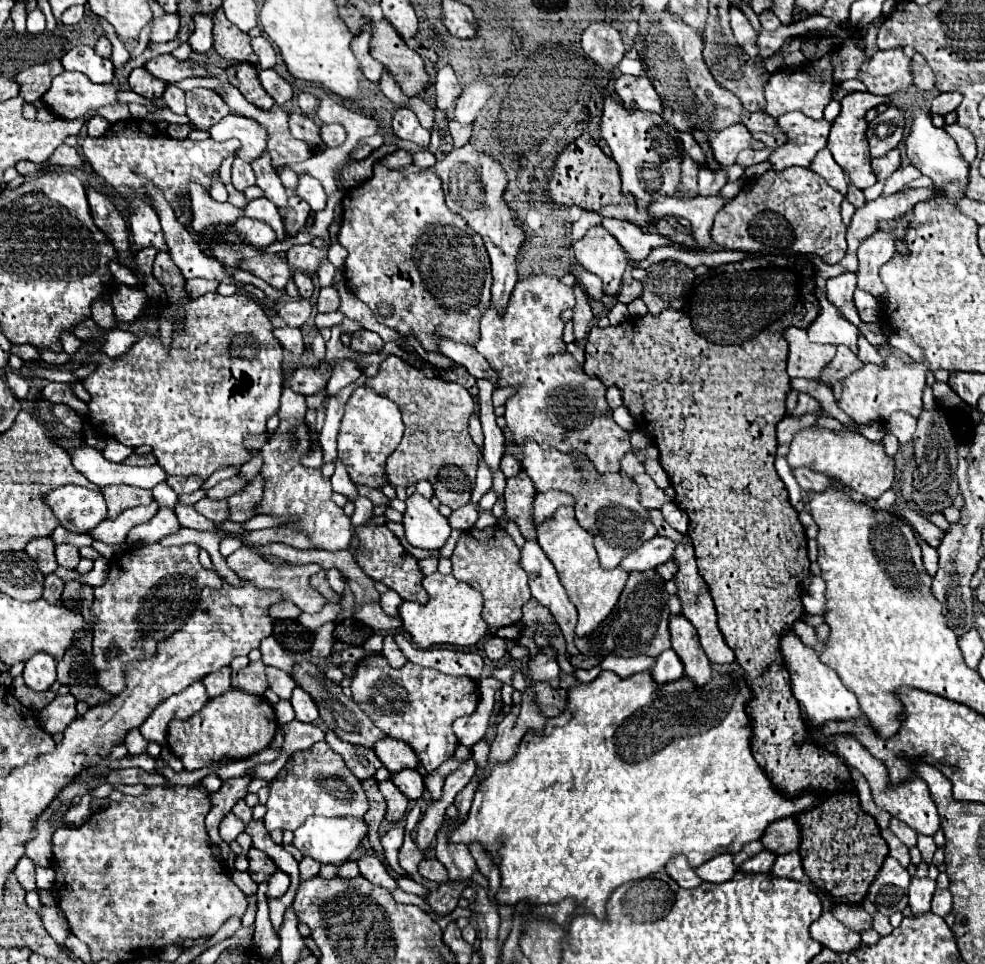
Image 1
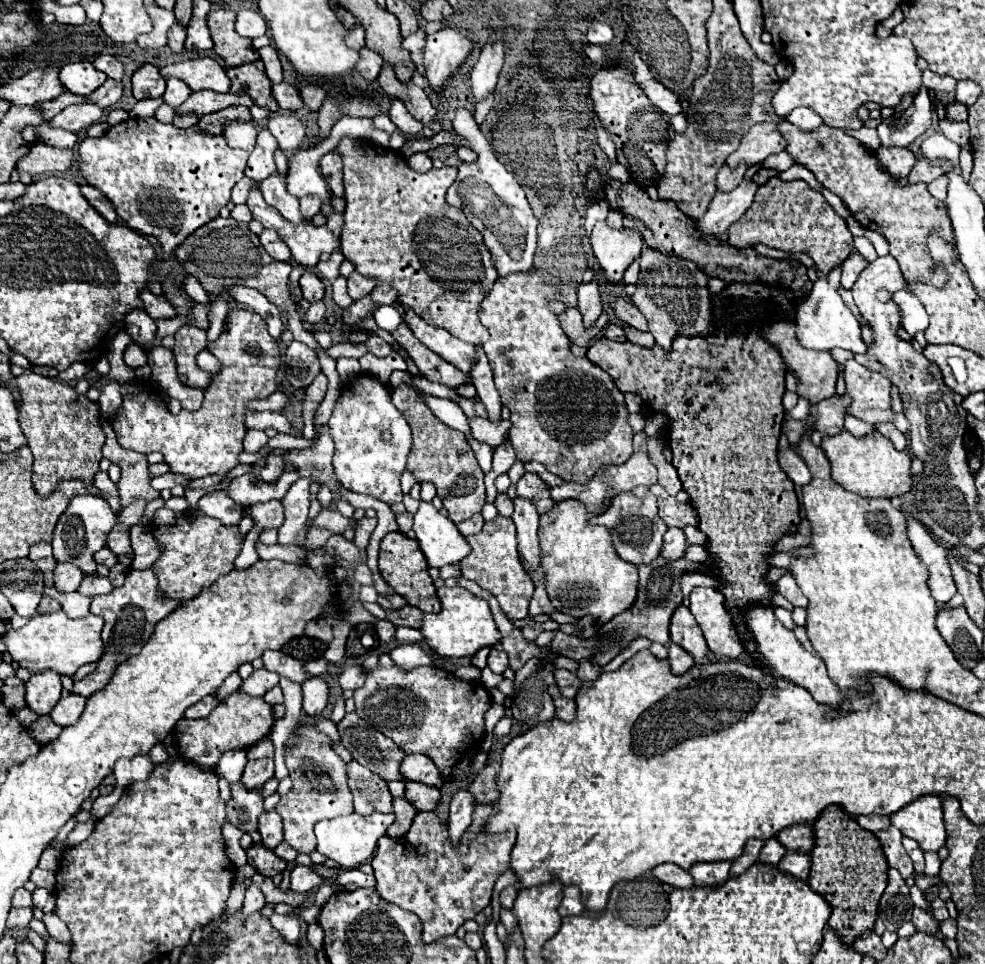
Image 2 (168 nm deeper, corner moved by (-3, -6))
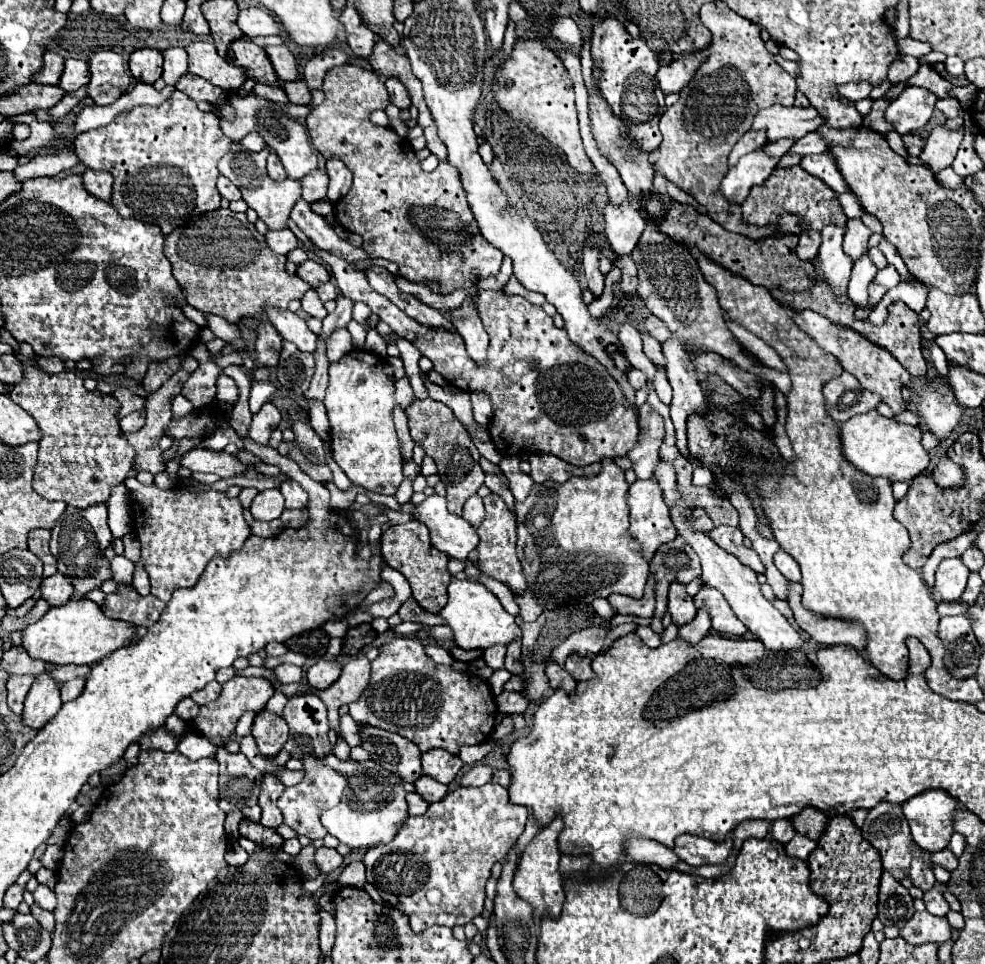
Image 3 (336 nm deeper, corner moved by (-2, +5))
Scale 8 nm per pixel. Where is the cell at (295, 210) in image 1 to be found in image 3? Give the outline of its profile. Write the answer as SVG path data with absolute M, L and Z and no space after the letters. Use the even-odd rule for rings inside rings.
M313 171L307 177L301 179L301 187L303 187L303 199L309 203L321 201L327 195L327 173L325 171Z

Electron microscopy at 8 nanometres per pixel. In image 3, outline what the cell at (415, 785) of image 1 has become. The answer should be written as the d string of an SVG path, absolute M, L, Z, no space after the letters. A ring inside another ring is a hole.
M423 775L419 777L415 783L415 791L427 801L427 803L435 803L435 801L441 801L445 795L447 795L447 785Z

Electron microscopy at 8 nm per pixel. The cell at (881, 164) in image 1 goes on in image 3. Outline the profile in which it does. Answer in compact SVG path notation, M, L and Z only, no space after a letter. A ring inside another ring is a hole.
M903 135L903 143L905 143L905 149L907 149L907 155L909 157L917 157L925 145L925 141L919 137L919 135Z

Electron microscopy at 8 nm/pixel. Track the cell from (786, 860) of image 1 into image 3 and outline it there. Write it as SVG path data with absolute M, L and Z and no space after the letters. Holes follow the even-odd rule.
M795 835L795 837L785 845L785 851L789 853L789 857L807 861L807 857L809 857L811 851L815 849L815 845L817 845L817 841L811 841L811 839L807 839L807 837Z

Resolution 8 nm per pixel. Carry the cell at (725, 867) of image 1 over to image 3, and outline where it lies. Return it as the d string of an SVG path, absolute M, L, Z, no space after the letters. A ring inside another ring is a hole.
M681 835L681 837L677 837L673 851L687 865L701 867L701 865L721 865L721 863L725 863L731 849L733 849L731 837L721 841L721 843L715 843L715 841L707 841L703 837Z

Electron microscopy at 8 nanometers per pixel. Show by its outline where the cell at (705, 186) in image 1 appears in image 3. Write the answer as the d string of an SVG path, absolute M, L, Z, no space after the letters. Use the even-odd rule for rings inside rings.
M749 131L749 133L745 133L745 135L735 143L733 151L729 153L729 167L733 167L743 155L761 149L765 143L767 143L765 131Z

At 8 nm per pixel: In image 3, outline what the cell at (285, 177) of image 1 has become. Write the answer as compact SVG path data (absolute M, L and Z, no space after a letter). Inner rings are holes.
M233 143L231 145L231 151L219 161L219 171L221 171L221 175L225 175L229 181L233 181L241 189L243 201L251 209L257 211L259 219L263 219L269 229L287 229L289 213L291 213L295 201L299 199L301 185L297 181L277 183L277 181L271 181L269 179L267 169L265 169L265 159L267 159L267 153L270 152L271 149L265 147L259 153L251 153L251 151L245 151L239 143Z

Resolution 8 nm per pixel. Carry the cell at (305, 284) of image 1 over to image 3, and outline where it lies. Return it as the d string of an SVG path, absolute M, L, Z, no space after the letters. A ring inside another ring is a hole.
M307 259L305 263L297 265L297 275L299 275L303 281L307 281L313 289L315 289L317 285L323 285L325 281L329 281L327 269L325 269L321 263L313 261L313 259Z

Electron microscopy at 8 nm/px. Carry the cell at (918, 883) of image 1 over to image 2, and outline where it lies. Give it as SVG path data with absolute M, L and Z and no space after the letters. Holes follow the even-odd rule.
M914 908L914 914L912 914L912 924L916 926L916 930L918 930L918 932L930 934L930 936L938 936L938 934L940 934L936 920L934 920L930 914L926 914L924 910L920 910L920 908Z

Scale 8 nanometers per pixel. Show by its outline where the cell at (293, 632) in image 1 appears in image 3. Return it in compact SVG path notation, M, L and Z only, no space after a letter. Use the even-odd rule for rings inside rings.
M315 629L285 641L287 649L295 653L303 653L307 657L323 657L327 653L327 643L329 643L329 635L325 633L325 629Z

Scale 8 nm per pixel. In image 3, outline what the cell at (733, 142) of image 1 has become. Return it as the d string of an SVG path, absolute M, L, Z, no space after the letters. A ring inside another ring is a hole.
M771 105L761 109L755 115L753 131L765 131L767 141L775 143L779 139L799 139L809 131L815 131L823 119L813 107L785 107L785 105Z

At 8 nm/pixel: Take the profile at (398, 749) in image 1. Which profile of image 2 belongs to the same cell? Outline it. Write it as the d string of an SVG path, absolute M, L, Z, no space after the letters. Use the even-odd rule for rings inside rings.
M422 754L406 756L402 760L402 774L406 776L406 780L422 782L426 786L442 788L442 784L444 784L442 772L434 766L434 762L428 756L422 756Z

